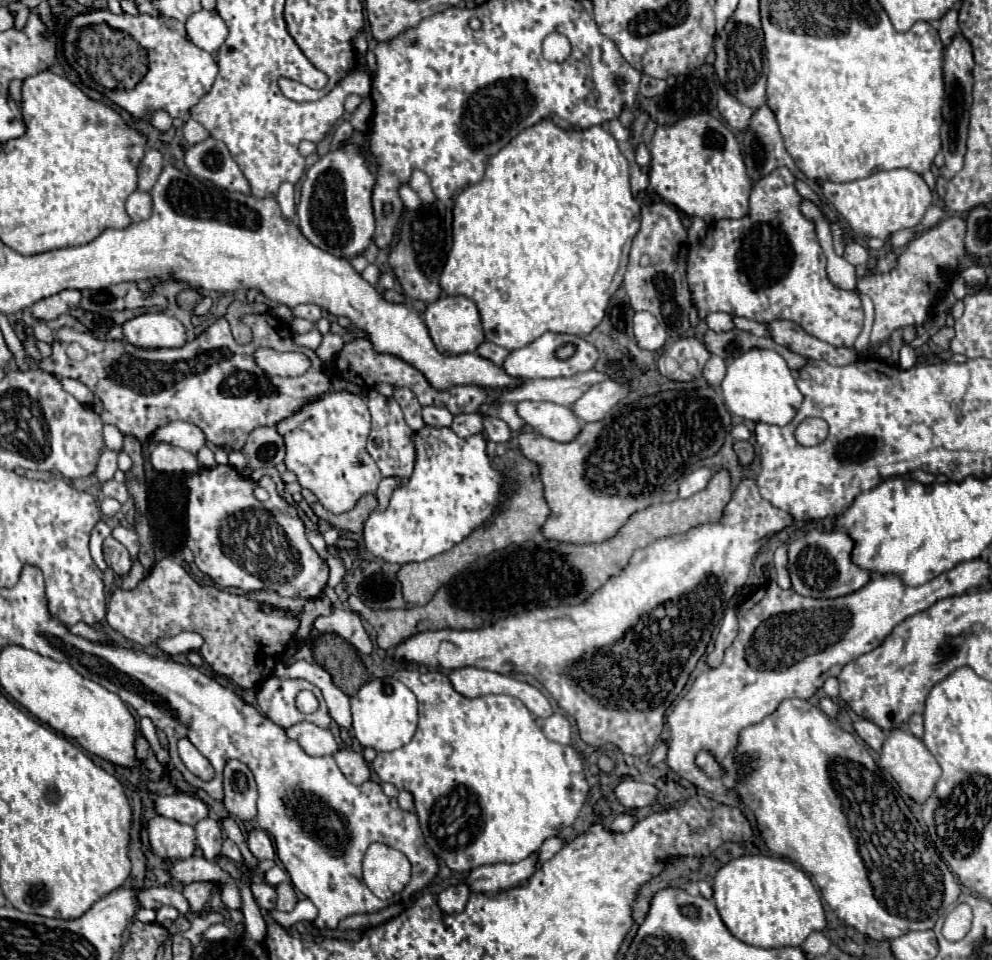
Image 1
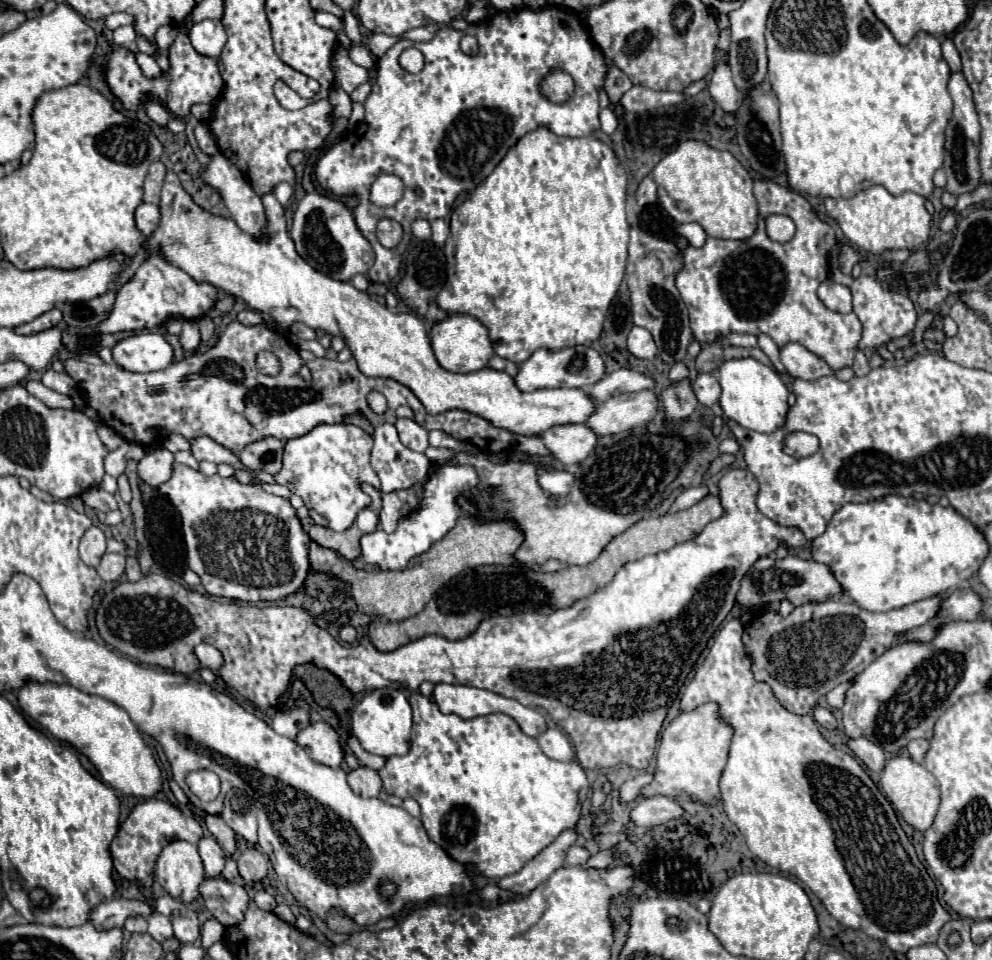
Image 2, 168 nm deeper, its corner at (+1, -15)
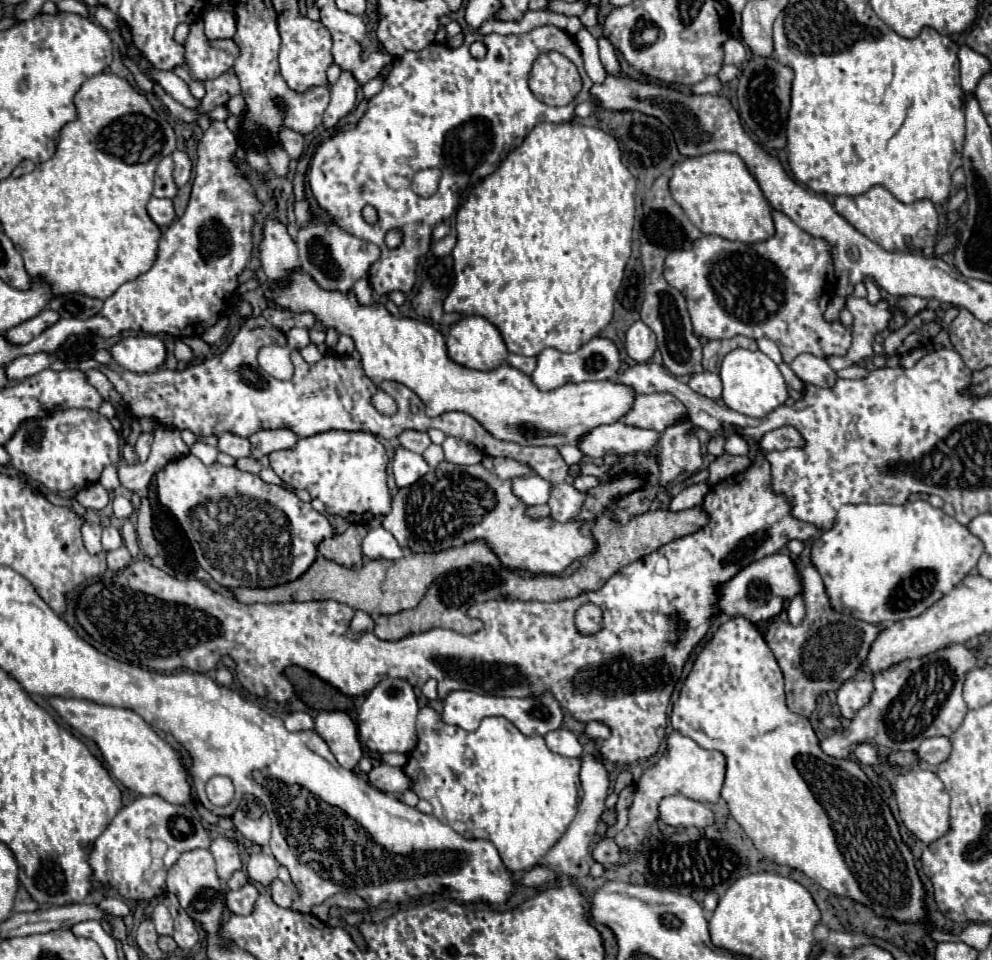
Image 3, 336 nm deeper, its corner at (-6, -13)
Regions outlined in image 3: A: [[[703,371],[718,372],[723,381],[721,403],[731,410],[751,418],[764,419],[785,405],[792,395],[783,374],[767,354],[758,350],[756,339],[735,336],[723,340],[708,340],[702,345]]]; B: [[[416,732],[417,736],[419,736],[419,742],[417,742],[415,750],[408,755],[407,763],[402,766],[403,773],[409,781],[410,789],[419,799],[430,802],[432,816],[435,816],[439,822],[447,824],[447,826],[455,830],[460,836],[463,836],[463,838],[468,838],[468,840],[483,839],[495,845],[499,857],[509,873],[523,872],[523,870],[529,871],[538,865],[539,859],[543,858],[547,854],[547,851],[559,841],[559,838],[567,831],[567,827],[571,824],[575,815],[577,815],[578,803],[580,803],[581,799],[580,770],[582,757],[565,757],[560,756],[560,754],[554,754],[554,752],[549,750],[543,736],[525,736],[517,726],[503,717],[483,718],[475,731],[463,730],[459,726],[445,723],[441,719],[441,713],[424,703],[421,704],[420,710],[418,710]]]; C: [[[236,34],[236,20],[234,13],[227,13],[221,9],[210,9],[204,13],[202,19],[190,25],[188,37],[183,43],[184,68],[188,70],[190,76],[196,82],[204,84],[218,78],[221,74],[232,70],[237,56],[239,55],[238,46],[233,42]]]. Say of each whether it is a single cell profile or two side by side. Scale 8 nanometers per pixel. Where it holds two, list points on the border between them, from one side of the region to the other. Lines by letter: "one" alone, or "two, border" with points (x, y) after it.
A: two, border (757, 349), (752, 350), (742, 347), (733, 349), (720, 362), (718, 372)
B: one
C: two, border (202, 19), (202, 28), (206, 37), (209, 39), (231, 39)

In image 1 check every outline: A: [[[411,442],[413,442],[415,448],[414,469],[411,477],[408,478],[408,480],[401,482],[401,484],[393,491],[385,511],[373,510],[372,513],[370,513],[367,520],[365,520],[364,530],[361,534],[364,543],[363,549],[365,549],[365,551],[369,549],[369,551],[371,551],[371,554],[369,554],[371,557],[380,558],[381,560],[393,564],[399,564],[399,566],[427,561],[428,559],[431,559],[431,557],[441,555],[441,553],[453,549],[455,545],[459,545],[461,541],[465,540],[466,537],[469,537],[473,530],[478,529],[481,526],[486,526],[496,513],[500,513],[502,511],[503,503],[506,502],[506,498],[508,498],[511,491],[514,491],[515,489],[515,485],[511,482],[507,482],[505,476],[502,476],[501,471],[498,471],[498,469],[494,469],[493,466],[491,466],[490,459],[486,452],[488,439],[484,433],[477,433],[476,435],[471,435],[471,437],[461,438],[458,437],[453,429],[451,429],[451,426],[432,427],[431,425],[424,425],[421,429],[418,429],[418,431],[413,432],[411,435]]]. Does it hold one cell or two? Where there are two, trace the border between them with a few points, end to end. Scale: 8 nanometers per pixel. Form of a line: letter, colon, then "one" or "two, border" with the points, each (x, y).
A: one

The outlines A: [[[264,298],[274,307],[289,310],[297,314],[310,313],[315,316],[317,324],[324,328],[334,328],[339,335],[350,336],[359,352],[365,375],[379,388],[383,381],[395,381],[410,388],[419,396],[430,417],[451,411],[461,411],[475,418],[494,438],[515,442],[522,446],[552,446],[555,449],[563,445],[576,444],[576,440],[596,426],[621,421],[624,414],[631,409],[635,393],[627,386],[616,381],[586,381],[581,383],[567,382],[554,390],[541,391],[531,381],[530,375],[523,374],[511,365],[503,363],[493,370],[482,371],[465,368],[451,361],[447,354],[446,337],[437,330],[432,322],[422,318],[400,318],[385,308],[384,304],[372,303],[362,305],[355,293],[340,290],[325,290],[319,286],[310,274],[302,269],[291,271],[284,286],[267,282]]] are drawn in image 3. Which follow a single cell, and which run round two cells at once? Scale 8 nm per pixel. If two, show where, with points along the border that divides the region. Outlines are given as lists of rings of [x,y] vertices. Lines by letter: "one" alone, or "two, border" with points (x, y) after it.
A: one

